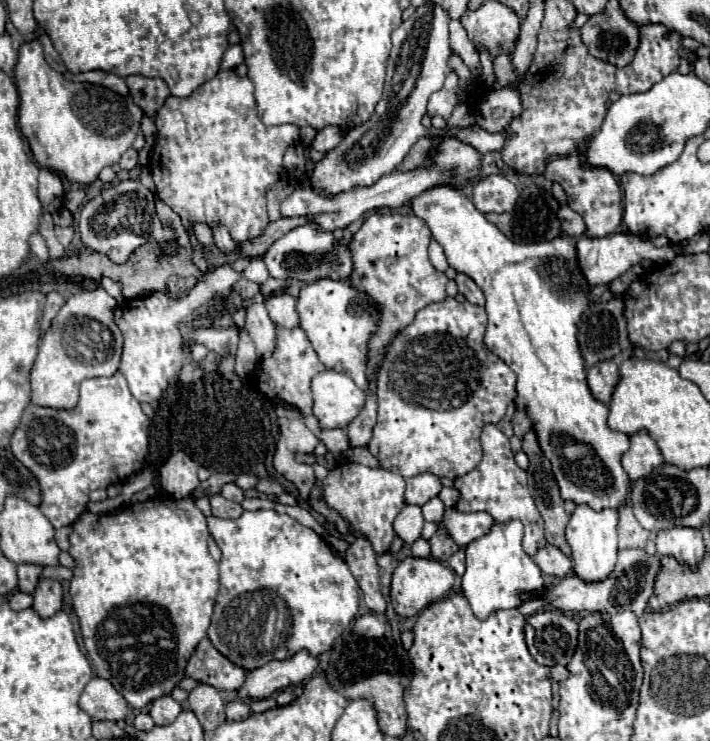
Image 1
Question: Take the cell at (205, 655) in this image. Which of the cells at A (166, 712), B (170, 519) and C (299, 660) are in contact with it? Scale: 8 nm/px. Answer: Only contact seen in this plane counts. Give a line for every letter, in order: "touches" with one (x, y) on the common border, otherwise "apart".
A: apart
B: touches (192, 655)
C: touches (244, 682)

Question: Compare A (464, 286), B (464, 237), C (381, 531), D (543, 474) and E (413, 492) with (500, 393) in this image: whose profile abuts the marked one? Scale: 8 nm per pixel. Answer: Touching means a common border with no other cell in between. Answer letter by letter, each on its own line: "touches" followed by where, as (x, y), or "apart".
A: touches (475, 303)
B: touches (497, 355)
C: touches (392, 471)
D: apart
E: touches (422, 473)

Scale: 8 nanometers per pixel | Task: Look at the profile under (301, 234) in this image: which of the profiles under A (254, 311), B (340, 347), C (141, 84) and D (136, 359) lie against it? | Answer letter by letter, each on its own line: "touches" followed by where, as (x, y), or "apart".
A: apart
B: touches (325, 278)
C: apart
D: touches (266, 267)

